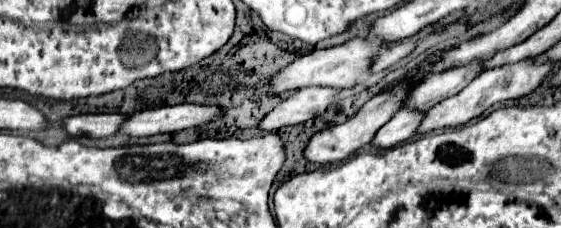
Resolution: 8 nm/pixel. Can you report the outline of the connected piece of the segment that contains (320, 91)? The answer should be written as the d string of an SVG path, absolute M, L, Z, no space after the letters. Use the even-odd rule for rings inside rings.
M304 87L304 89L298 89L292 97L284 99L280 105L274 107L274 111L270 111L262 119L260 129L276 131L284 125L296 125L296 123L304 123L312 117L318 117L326 111L330 101L338 93L340 93L340 89L334 89L334 87Z

